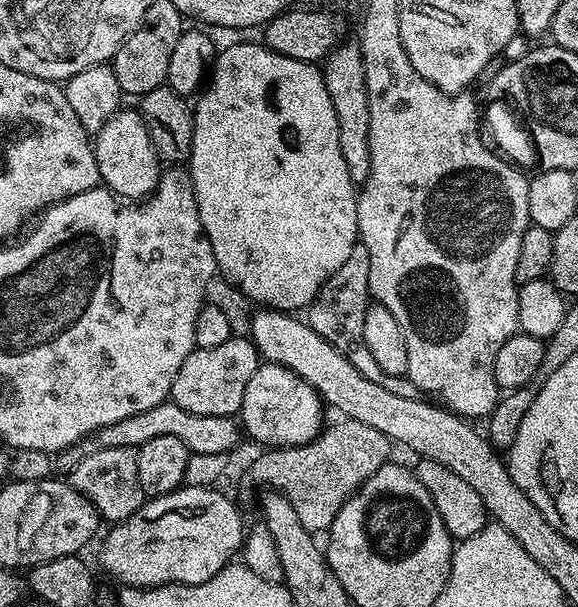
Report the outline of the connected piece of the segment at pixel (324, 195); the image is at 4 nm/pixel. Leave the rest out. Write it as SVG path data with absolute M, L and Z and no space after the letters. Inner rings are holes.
M264 42L233 43L225 52L218 54L211 64L211 78L207 89L200 92L193 107L193 144L187 160L187 170L193 188L195 201L199 205L199 221L203 234L211 241L217 270L226 275L243 294L262 308L297 313L308 308L321 293L321 286L347 261L351 249L358 243L357 193L358 188L347 173L347 161L343 161L343 149L339 149L339 121L335 117L335 105L331 105L331 93L327 93L325 76L320 66L295 61L295 57L283 57L275 53Z

